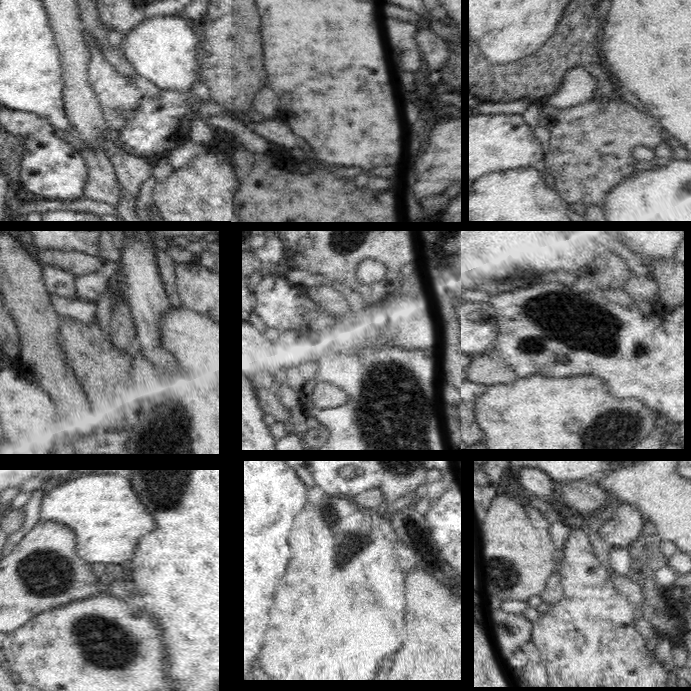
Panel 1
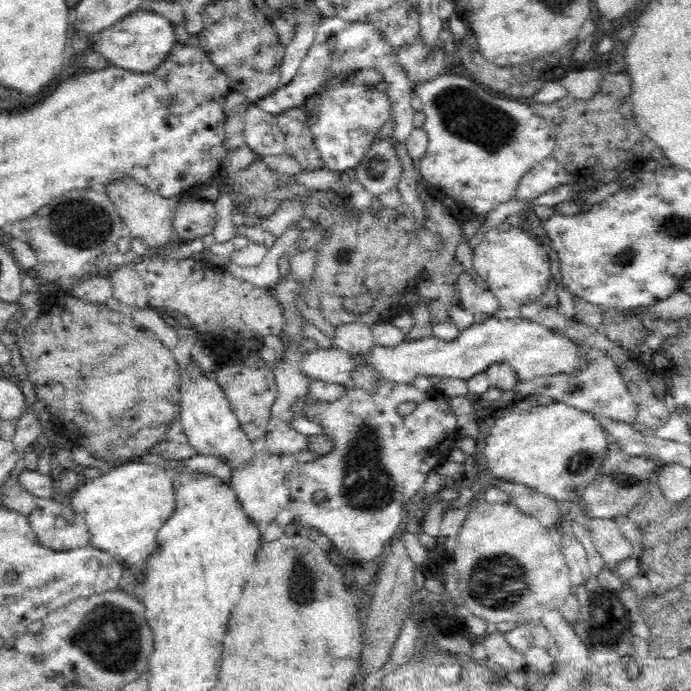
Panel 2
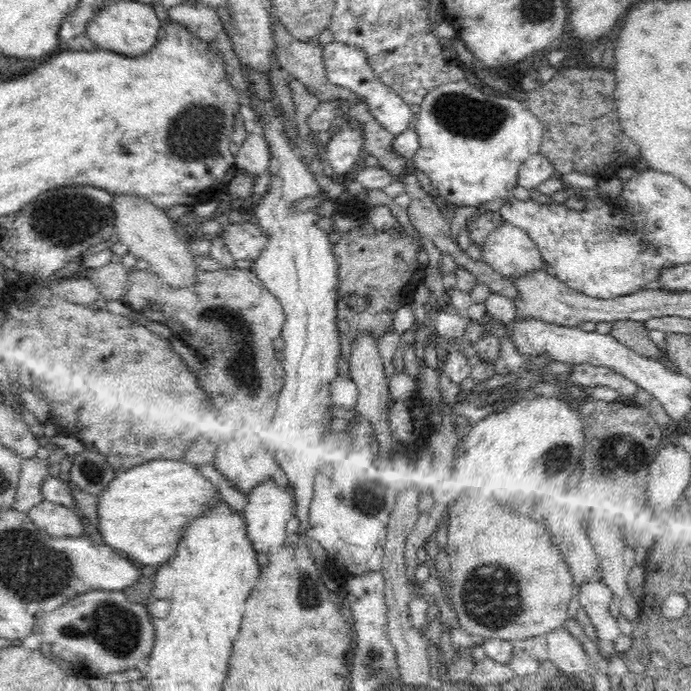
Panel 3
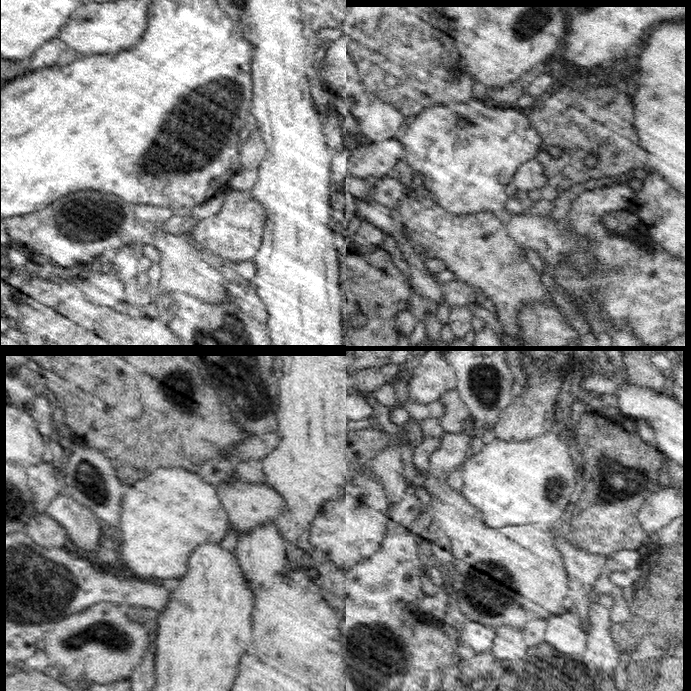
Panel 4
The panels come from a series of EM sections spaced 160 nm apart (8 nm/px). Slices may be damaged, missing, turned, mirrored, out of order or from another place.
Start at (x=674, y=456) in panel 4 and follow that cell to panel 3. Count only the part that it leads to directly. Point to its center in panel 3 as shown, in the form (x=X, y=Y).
(x=571, y=346)

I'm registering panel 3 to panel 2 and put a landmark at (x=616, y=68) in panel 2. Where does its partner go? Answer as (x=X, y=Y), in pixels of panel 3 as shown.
(x=596, y=66)

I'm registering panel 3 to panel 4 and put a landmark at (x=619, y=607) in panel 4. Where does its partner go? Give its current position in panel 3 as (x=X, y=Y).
(x=626, y=617)

